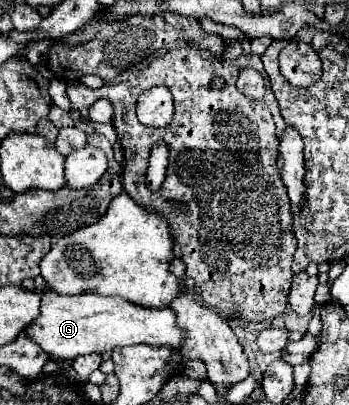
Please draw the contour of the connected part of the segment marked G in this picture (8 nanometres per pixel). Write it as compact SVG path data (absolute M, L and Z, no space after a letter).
M42 277L34 279L34 293L42 295L40 303L40 315L26 327L26 335L38 343L52 359L76 359L80 355L88 353L102 353L102 351L112 351L114 347L126 347L126 345L138 345L138 343L148 343L154 347L168 345L174 349L180 349L182 345L182 329L176 325L176 315L172 309L144 309L138 305L132 305L120 297L100 297L94 293L84 293L84 295L60 295Z

